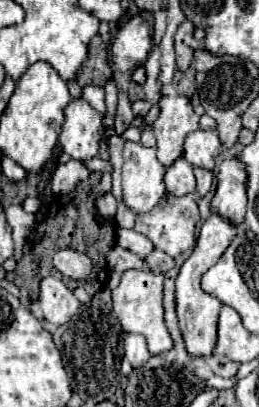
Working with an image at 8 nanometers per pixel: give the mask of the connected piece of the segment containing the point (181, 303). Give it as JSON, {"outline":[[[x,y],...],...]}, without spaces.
{"outline":[[[213,211],[209,215],[209,219],[203,223],[199,237],[197,237],[197,245],[195,245],[191,257],[183,263],[179,277],[175,281],[175,287],[177,287],[177,291],[175,291],[177,317],[179,317],[179,325],[181,325],[181,331],[183,331],[187,351],[193,357],[209,355],[213,351],[215,341],[217,341],[217,315],[219,315],[219,309],[221,309],[221,301],[211,297],[209,293],[205,293],[201,289],[201,277],[209,267],[213,267],[221,259],[223,251],[229,247],[229,243],[237,235],[237,231],[239,231],[239,225],[231,223],[229,219],[223,219],[217,211]]]}

